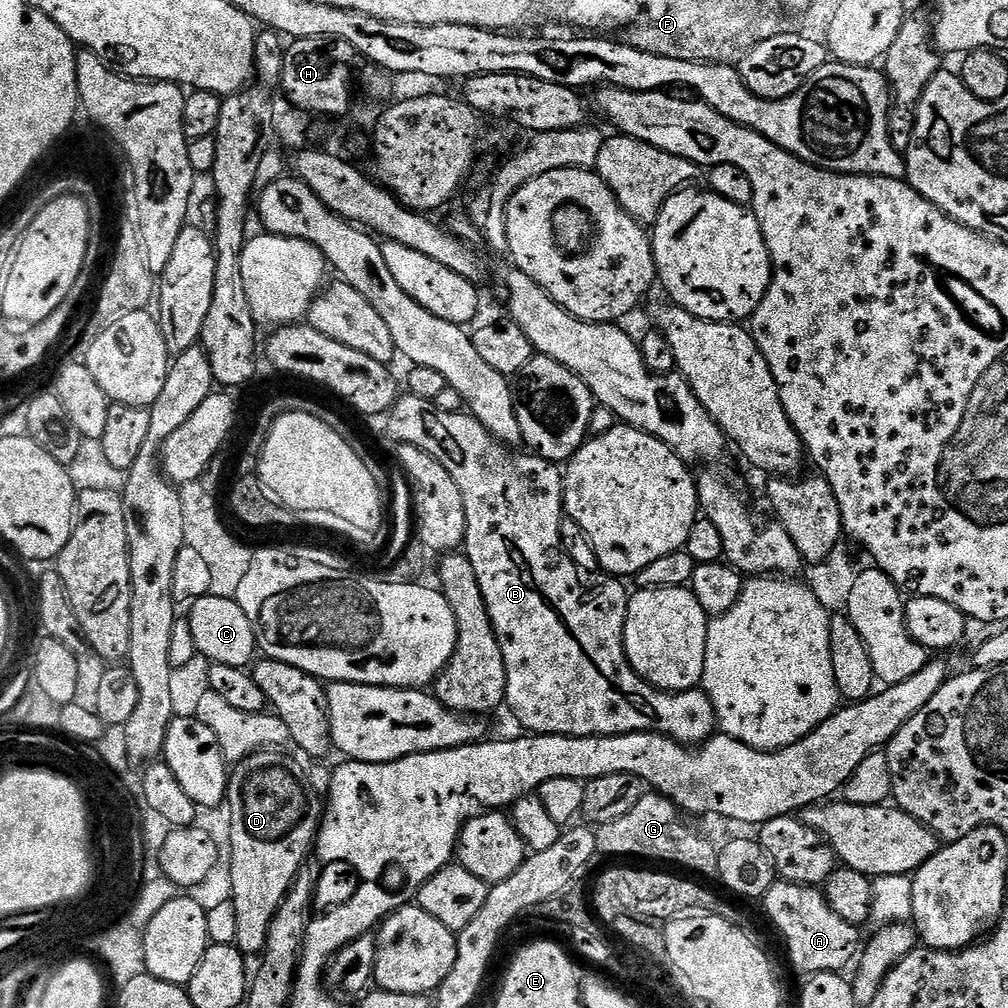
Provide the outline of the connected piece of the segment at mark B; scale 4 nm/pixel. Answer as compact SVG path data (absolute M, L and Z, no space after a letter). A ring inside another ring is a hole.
M407 394L401 395L396 404L390 409L386 416L388 421L388 432L396 439L397 445L409 444L410 446L418 446L418 450L426 450L426 454L430 454L430 458L438 458L438 462L442 462L442 466L446 466L446 471L450 474L450 478L454 478L455 484L458 485L458 490L462 490L462 506L464 507L464 513L466 514L466 534L464 535L464 542L462 545L463 551L466 553L470 566L474 566L474 574L478 578L478 586L482 590L482 598L486 602L486 610L490 614L490 622L492 623L492 629L496 635L496 641L498 646L502 650L502 658L504 659L504 665L506 666L506 694L504 699L506 701L506 708L516 715L516 720L521 724L521 729L527 730L532 734L539 734L542 736L625 736L628 732L640 732L640 712L648 712L648 716L664 716L664 712L668 712L668 716L672 716L672 700L676 700L676 712L696 712L696 716L692 716L692 720L684 720L684 724L688 724L688 728L684 728L684 745L696 746L701 742L708 739L713 735L714 729L708 725L708 712L712 708L712 703L708 695L702 690L693 690L691 692L661 692L660 689L655 688L652 684L647 684L646 681L640 677L635 670L633 670L631 664L628 662L628 655L624 653L624 623L626 622L626 610L628 609L628 597L630 595L629 589L624 589L619 579L614 576L605 574L603 571L595 570L596 572L587 572L584 568L579 568L566 553L560 549L560 519L565 519L566 513L564 510L564 478L561 469L557 467L553 461L543 460L541 456L535 454L527 454L523 456L522 453L516 452L520 450L513 450L511 447L505 446L498 440L493 440L492 435L487 432L480 421L475 416L469 414L467 411L461 410L454 413L446 413L443 410L435 408L433 401L423 400L417 396L409 396ZM640 700L656 700L656 712L652 712L652 708L640 708Z

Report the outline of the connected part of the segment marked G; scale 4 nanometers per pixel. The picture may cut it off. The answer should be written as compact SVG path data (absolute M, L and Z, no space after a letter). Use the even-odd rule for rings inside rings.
M641 795L640 801L629 812L595 829L597 853L601 857L645 856L648 860L665 860L668 864L681 864L692 872L715 877L718 873L718 848L704 834L687 828L683 819L685 817L667 796Z

